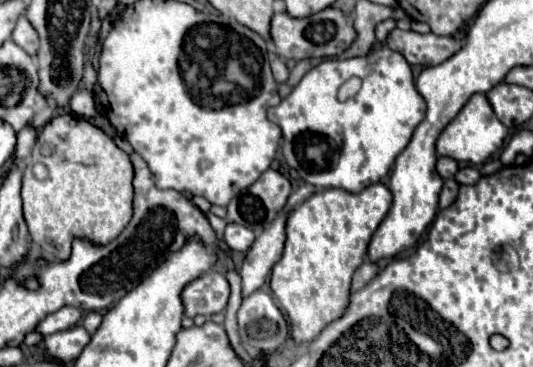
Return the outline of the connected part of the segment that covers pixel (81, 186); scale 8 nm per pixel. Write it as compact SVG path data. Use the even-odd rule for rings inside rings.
M58 115L52 121L46 123L44 131L40 133L38 143L50 143L54 145L50 155L36 153L30 163L24 169L24 181L22 181L22 201L24 201L24 217L32 235L32 241L38 243L42 249L46 249L54 259L68 259L70 257L70 243L74 237L86 237L92 243L106 245L114 241L120 231L128 225L132 217L132 163L128 155L116 147L116 143L96 125L88 123L86 119L78 115ZM36 163L42 163L46 167L46 177L38 179L32 171Z

